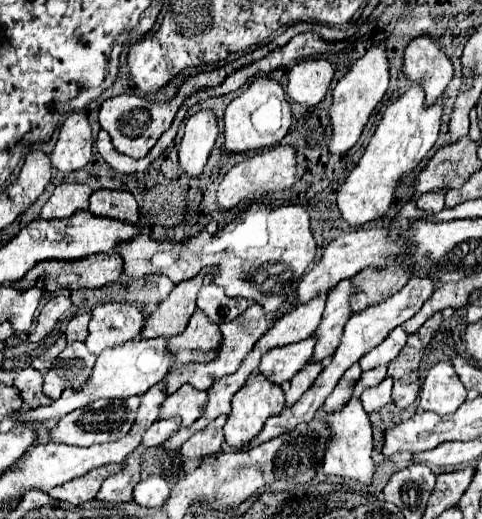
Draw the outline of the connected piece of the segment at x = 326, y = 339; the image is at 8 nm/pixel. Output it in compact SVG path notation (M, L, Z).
M344 279L328 295L328 303L326 303L326 309L324 309L324 315L322 315L322 323L314 331L316 345L314 345L314 353L308 359L308 363L324 361L326 357L330 357L334 353L336 345L340 343L340 333L342 333L346 321L350 319L348 293L352 293L352 283L350 283L350 279Z

